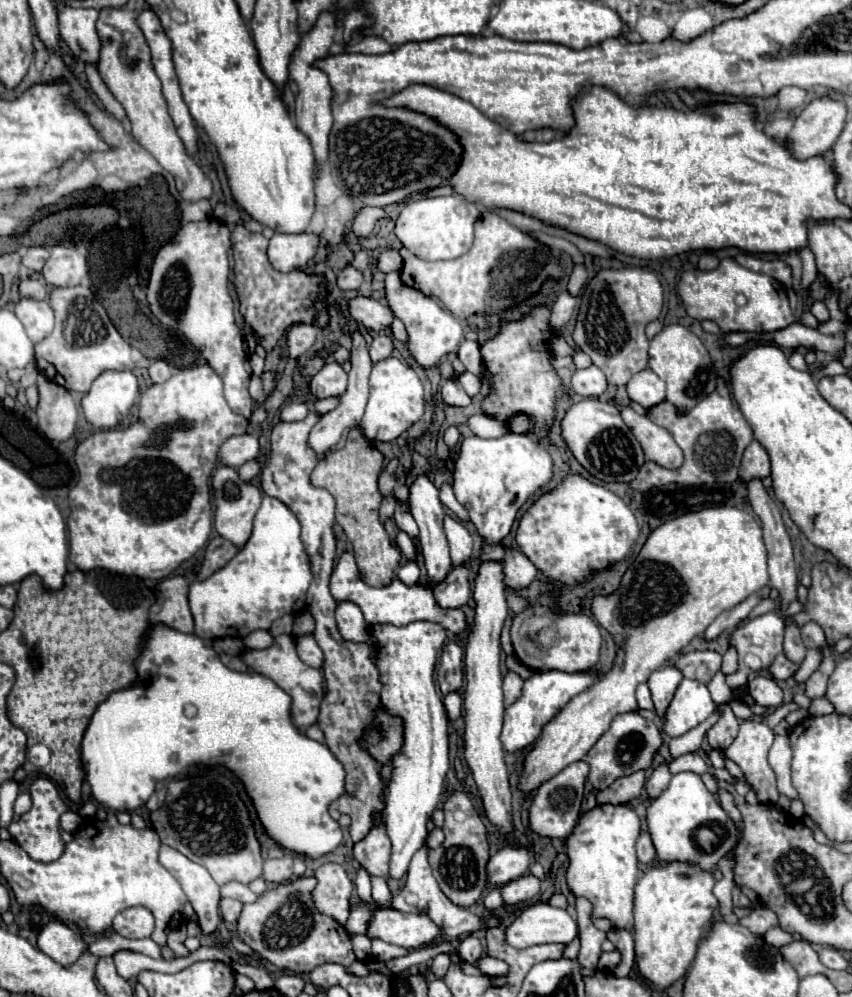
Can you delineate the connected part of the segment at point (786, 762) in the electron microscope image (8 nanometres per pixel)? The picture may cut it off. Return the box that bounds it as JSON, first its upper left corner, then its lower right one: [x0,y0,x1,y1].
[768,736,798,800]

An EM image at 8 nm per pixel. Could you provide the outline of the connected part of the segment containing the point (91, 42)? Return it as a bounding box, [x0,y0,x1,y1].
[56,4,100,64]

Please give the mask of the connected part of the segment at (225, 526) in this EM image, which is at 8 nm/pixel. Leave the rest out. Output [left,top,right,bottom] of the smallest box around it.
[210,466,262,548]

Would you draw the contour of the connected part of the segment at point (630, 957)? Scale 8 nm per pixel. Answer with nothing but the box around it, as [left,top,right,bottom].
[608,928,634,976]

